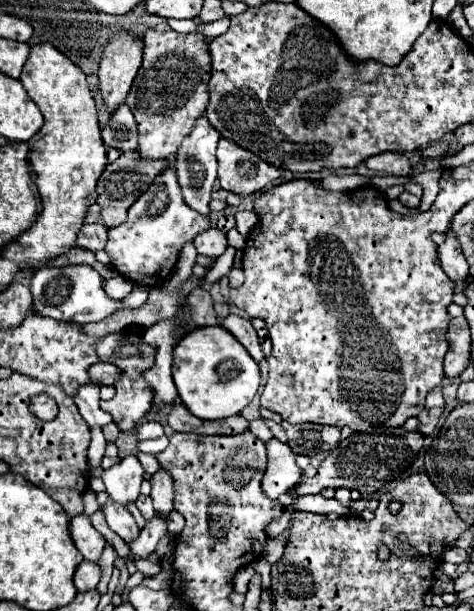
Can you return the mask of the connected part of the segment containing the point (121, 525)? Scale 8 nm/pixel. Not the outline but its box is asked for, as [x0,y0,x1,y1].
[102,499,140,543]

